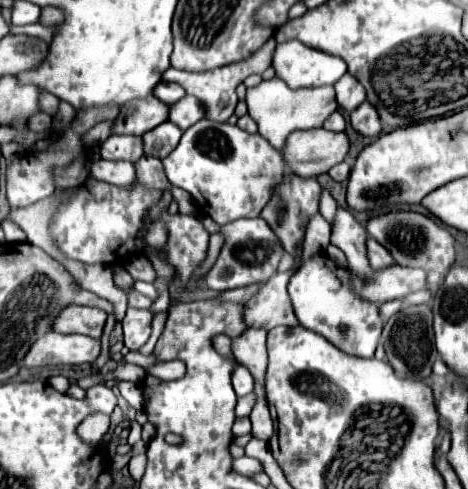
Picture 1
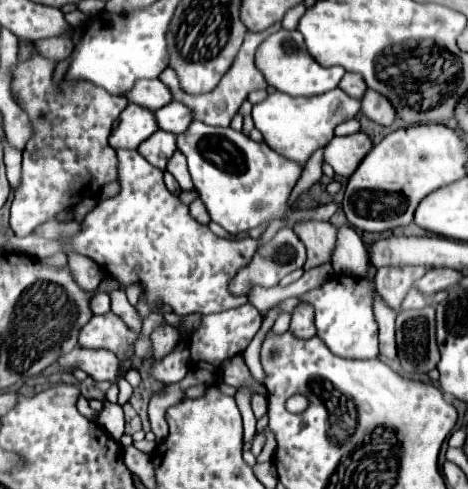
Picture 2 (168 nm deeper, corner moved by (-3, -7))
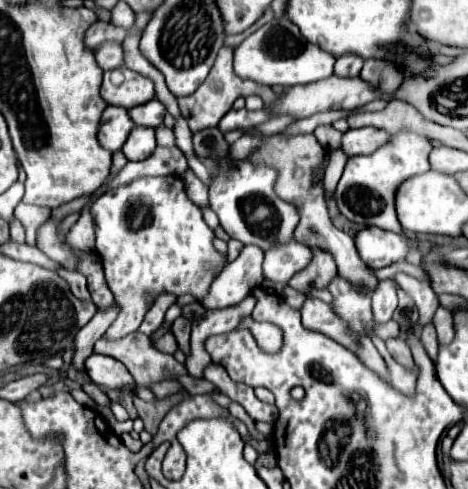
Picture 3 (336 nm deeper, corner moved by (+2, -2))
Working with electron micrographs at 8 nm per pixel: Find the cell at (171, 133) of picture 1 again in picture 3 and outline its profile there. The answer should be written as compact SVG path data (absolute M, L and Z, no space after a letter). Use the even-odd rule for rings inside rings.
M134 128L126 146L122 146L122 152L124 156L130 160L130 162L138 162L138 160L144 160L148 158L156 148L156 138L154 138L154 128Z

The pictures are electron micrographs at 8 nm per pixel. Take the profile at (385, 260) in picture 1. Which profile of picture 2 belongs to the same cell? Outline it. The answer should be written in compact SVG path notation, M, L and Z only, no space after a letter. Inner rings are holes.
M379 267L375 275L375 287L379 297L391 307L399 309L403 297L407 295L411 283L419 277L423 277L429 271L429 267Z

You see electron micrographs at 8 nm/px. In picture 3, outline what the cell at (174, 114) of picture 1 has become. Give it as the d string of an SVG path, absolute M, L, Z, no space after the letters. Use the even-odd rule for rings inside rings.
M152 98L152 100L146 102L146 104L140 104L140 106L130 108L130 118L134 118L134 124L136 124L136 126L156 128L156 126L162 124L164 112L166 112L166 106L164 106L160 100Z

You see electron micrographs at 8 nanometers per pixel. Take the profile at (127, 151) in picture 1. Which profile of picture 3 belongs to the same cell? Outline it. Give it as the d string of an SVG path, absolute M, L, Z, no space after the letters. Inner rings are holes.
M144 176L132 180L126 186L118 186L102 194L92 204L92 218L96 226L96 254L102 260L106 282L122 308L120 316L112 322L112 326L104 334L104 338L108 340L118 340L138 330L146 314L146 298L144 298L146 292L160 294L166 290L178 296L192 292L200 300L214 280L210 268L220 266L226 260L226 256L214 250L212 246L214 232L204 222L202 210L186 196L184 182L178 176Z

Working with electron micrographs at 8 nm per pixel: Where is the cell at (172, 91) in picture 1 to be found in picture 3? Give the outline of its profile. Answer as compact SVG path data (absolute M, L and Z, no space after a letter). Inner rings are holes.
M106 70L102 80L102 98L122 108L140 106L154 98L154 82L134 70Z

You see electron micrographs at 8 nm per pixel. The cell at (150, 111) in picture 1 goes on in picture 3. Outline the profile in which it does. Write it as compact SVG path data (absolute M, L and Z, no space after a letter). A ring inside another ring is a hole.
M106 106L102 112L102 126L98 126L98 140L106 150L116 152L126 142L130 130L134 128L128 112L120 106Z

